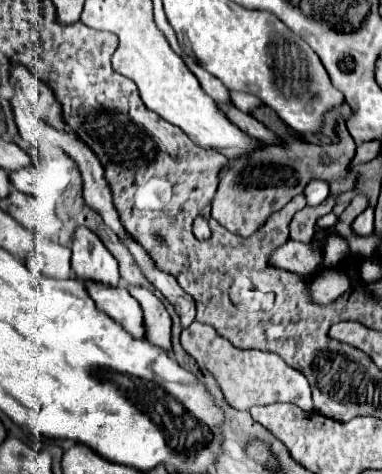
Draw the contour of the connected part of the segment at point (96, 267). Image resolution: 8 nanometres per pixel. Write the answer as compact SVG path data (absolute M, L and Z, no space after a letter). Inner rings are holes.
M77 227L73 233L71 267L75 277L85 281L101 281L107 285L117 285L121 279L115 257L105 249L99 237L85 227Z

